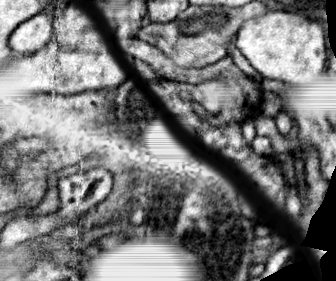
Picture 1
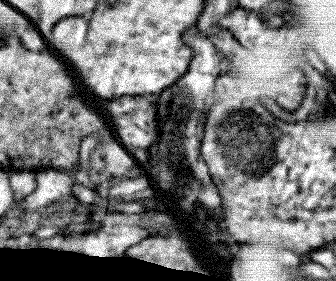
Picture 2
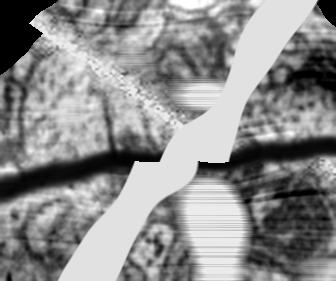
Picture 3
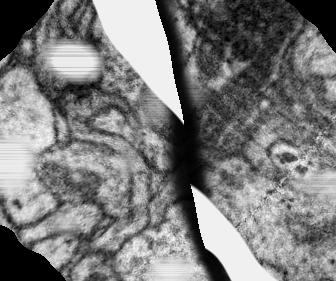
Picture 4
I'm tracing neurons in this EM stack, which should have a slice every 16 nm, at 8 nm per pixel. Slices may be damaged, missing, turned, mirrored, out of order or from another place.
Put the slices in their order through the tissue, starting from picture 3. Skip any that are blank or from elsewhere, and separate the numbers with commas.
3, 1, 4, 2

